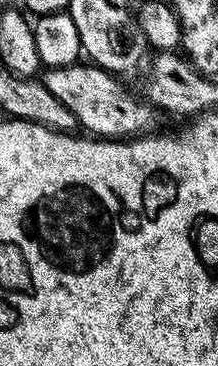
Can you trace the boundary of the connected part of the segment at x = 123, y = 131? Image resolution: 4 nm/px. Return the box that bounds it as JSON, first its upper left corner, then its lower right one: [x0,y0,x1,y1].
[43,62,156,140]

